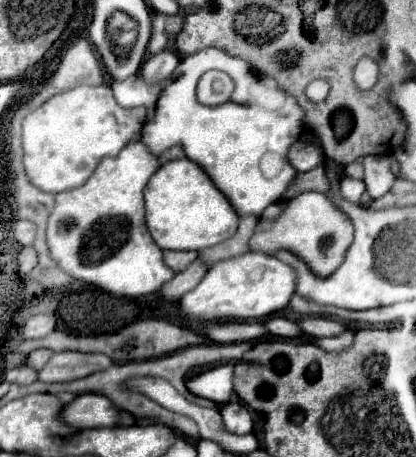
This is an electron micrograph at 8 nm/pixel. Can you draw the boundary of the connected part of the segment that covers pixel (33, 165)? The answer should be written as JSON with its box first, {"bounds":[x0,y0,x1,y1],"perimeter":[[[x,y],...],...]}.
{"bounds":[22,84,144,194],"perimeter":[[[108,84],[78,86],[52,96],[30,112],[22,124],[22,162],[28,180],[50,194],[82,186],[102,158],[118,156],[118,152],[142,130],[144,118],[144,108],[126,110],[118,106]]]}

